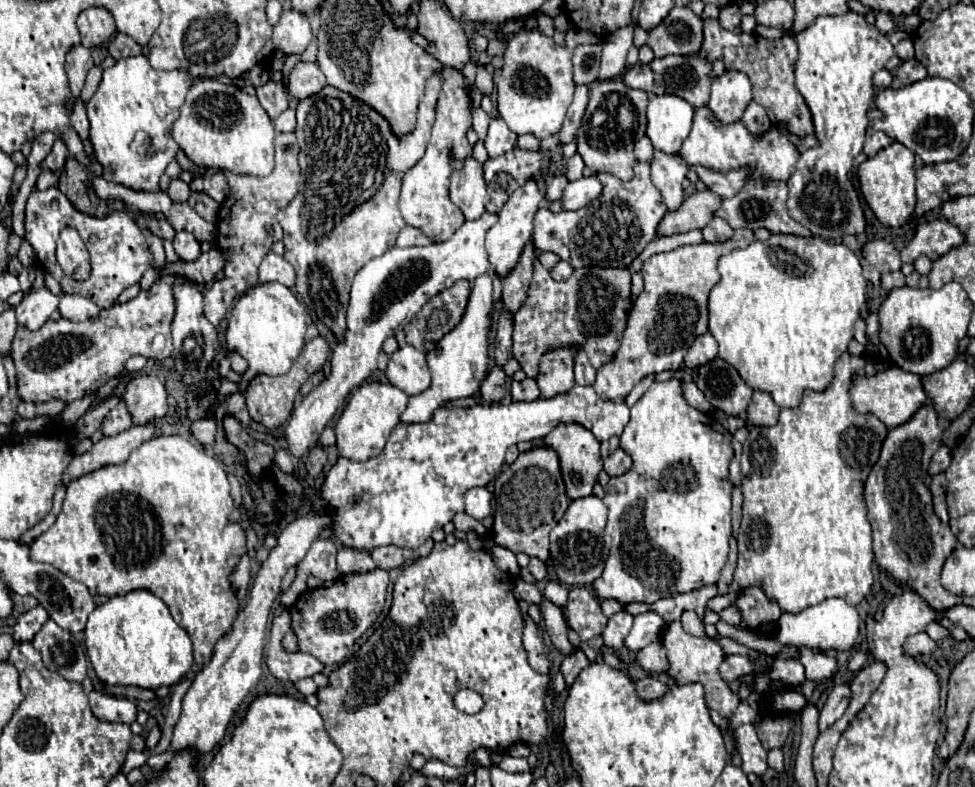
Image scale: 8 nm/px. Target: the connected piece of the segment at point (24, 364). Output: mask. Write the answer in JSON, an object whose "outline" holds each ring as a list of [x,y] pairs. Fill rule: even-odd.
{"outline":[[[175,275],[159,277],[149,291],[141,291],[135,299],[113,305],[101,311],[99,317],[73,323],[69,319],[47,321],[39,331],[31,333],[23,327],[17,329],[13,339],[11,357],[17,365],[17,391],[23,401],[45,403],[49,399],[61,399],[71,403],[97,391],[111,377],[125,369],[125,363],[133,355],[147,359],[167,359],[173,355],[171,321],[175,315],[173,285]]]}

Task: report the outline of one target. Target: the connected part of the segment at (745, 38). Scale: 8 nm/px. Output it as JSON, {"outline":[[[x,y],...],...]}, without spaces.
{"outline":[[[705,19],[703,25],[703,45],[699,55],[709,61],[723,59],[725,69],[737,69],[749,75],[753,85],[753,99],[765,107],[771,121],[783,121],[787,129],[799,137],[813,133],[811,111],[803,99],[803,95],[793,87],[793,69],[797,61],[797,45],[791,35],[781,39],[763,39],[753,33],[733,33],[719,25],[717,19]]]}

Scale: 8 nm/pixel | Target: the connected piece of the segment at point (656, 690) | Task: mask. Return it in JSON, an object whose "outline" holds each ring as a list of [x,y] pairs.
{"outline":[[[647,675],[645,679],[639,679],[637,683],[637,695],[641,697],[641,699],[645,699],[645,701],[653,701],[653,699],[659,699],[659,697],[663,697],[665,693],[667,693],[667,685],[665,683],[661,683],[657,677],[653,677],[653,675]]]}

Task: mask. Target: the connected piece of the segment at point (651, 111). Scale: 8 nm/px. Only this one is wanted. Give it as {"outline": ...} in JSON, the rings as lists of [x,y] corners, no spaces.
{"outline":[[[653,95],[647,107],[647,137],[657,151],[677,155],[691,131],[693,107],[675,95]]]}

